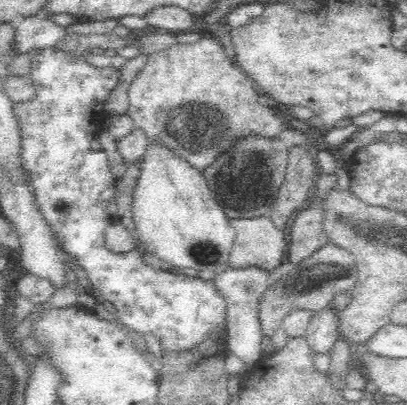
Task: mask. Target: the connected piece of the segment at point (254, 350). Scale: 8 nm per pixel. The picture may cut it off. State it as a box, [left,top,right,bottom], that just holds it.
[212,268,270,368]

